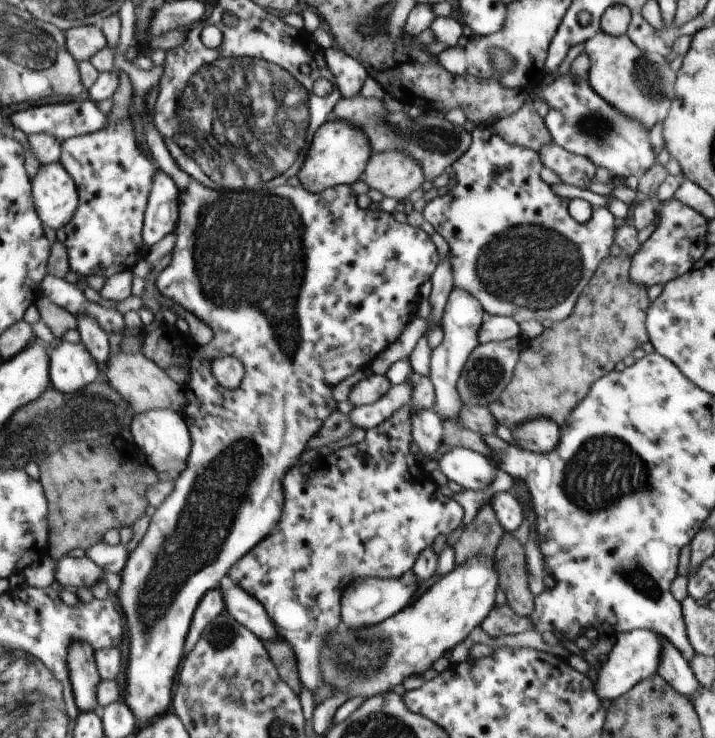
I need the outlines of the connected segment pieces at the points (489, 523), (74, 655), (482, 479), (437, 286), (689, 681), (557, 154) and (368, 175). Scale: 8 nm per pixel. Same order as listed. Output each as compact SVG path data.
M488 504L481 507L472 521L463 527L454 548L454 564L460 565L471 557L494 556L494 550L505 530Z
M77 642L70 648L70 681L81 711L99 710L98 686L101 680L92 644Z
M453 447L437 460L445 480L453 480L464 490L483 490L495 478L496 466L486 456L463 447Z
M446 256L440 263L431 275L430 282L432 287L428 296L430 313L428 318L425 319L428 322L428 330L425 334L435 326L439 326L447 297L454 287L452 285L452 270L450 269L449 256Z
M665 637L661 638L663 638L661 640L662 652L657 674L690 700L693 692L699 687L690 663Z
M547 143L537 153L542 166L550 168L566 185L585 189L594 178L596 166L587 157L570 153L558 144Z
M395 149L371 155L363 178L369 189L402 202L425 182L425 172L414 157Z

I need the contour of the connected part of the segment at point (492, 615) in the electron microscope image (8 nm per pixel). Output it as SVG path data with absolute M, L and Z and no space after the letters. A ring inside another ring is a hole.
M506 604L502 606L495 605L495 608L479 623L479 626L491 638L517 634L534 628L532 620L528 616L519 616Z

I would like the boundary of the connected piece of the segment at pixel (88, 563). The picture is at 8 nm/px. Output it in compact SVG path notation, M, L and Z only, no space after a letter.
M67 557L58 560L57 583L63 588L94 587L102 576L102 569L87 557Z

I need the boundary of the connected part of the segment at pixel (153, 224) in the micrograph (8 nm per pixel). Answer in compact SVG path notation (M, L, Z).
M155 172L146 204L146 220L143 223L145 248L162 238L176 227L178 219L178 185L164 172Z

